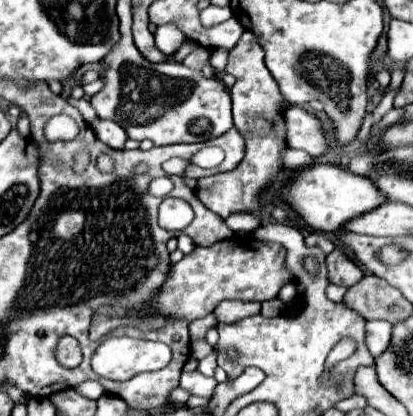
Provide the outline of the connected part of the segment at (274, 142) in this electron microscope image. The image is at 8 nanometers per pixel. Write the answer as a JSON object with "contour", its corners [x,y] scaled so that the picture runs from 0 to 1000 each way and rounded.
{"contour":[[[593,75],[574,108],[554,123],[554,147],[545,175],[559,175],[574,195],[559,209],[564,238],[564,291],[593,334],[598,368],[588,387],[550,416],[525,416],[511,425],[477,430],[472,469],[477,478],[530,522],[550,526],[559,512],[617,507],[627,502],[627,459],[656,435],[656,425],[680,406],[676,363],[690,353],[690,291],[685,291],[685,248],[671,195],[646,175],[637,151],[637,118],[622,103],[622,89],[608,75]]]}

